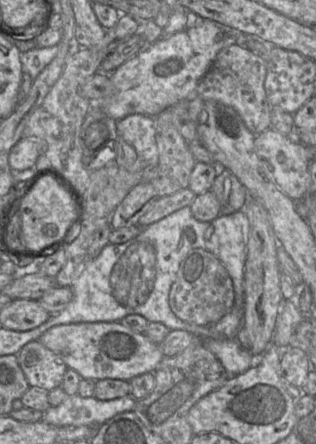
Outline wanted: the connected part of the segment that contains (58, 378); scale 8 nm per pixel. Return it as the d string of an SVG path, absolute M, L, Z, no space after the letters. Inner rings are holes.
M38 340L27 343L17 359L29 386L45 391L60 387L68 369L60 356Z

